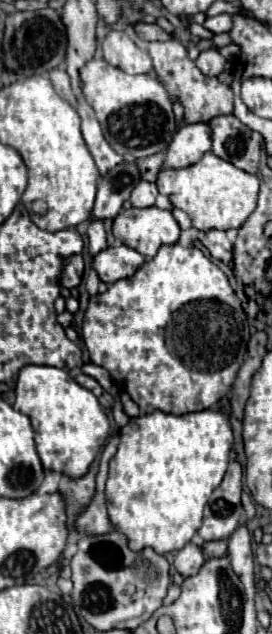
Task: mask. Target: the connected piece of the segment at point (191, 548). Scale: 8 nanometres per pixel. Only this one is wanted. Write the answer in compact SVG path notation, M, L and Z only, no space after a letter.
M190 542L176 554L174 566L182 576L194 576L204 566L204 562L206 562L206 556L202 546Z

